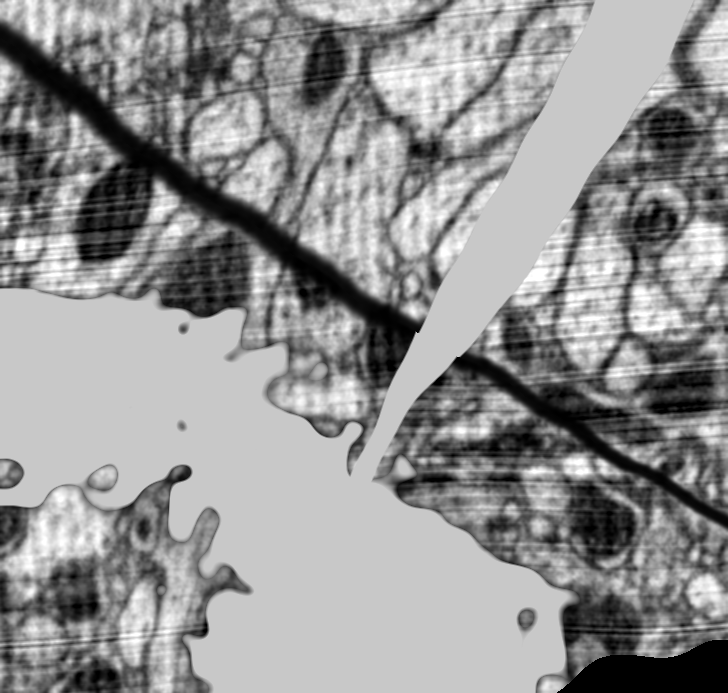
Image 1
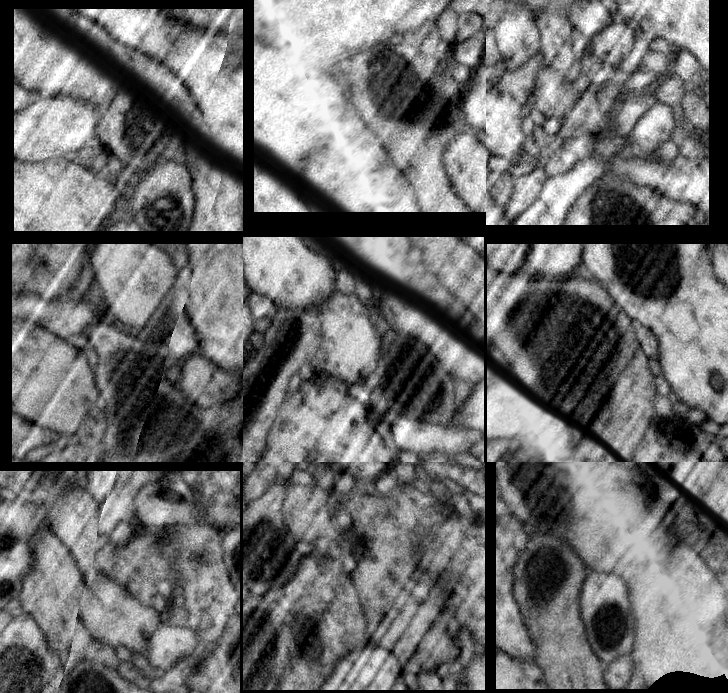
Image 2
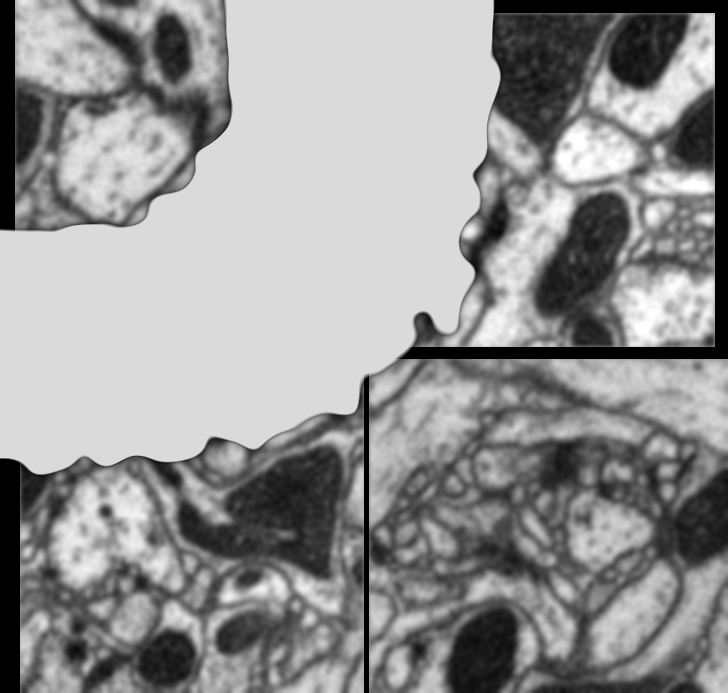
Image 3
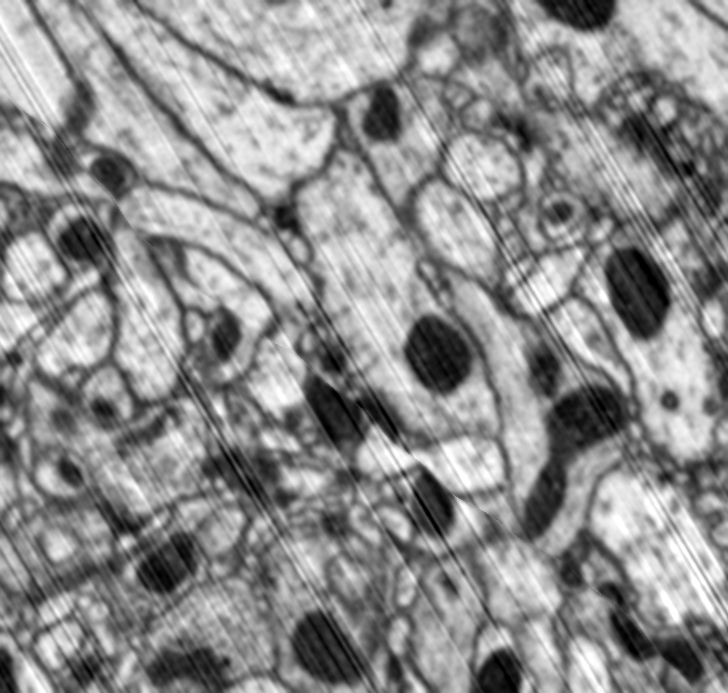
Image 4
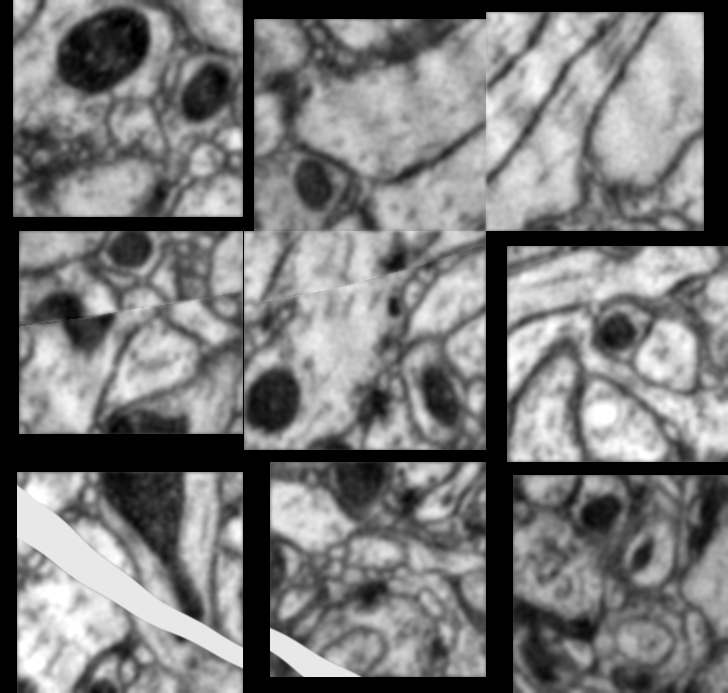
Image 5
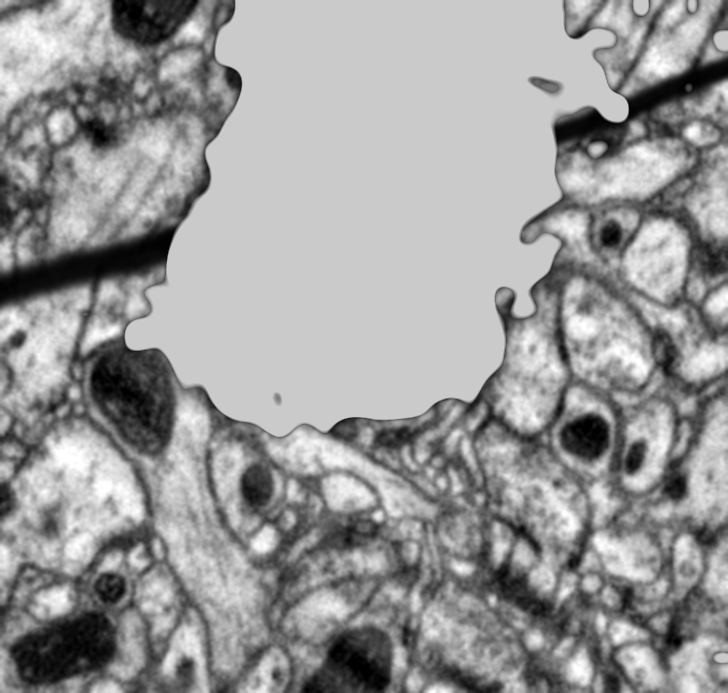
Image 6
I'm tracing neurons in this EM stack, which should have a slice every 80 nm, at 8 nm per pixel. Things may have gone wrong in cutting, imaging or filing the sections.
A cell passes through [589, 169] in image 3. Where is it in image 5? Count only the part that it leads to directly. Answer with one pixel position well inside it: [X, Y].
[310, 517]

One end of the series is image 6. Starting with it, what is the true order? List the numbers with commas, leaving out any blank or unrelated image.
6, 5, 4, 1, 2, 3

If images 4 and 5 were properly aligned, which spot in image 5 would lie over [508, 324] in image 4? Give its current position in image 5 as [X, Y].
[223, 349]

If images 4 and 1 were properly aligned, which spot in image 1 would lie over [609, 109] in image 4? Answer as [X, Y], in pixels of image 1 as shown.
[103, 81]

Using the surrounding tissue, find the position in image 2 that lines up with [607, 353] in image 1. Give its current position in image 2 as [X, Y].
[216, 368]

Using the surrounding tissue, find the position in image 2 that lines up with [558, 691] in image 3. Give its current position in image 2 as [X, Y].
[568, 299]

